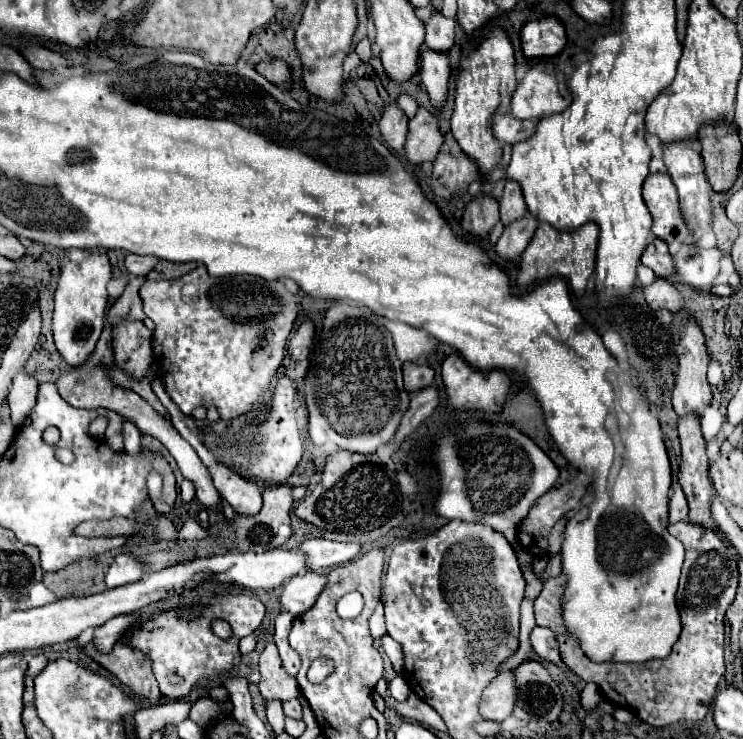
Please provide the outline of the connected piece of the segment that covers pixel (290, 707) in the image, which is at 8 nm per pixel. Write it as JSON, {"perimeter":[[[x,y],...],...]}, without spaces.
{"perimeter":[[[290,699],[288,703],[282,703],[282,709],[284,709],[286,717],[292,717],[292,719],[300,719],[302,717],[302,707],[300,707],[298,699]]]}

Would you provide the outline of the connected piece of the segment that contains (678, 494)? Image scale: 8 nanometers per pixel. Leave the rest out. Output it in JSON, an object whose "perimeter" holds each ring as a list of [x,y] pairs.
{"perimeter":[[[676,487],[670,497],[670,517],[668,519],[670,519],[670,523],[678,523],[678,521],[688,519],[688,503],[686,503],[686,497],[680,487]]]}

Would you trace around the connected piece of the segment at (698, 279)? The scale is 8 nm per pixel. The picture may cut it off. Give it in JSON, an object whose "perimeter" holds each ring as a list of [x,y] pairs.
{"perimeter":[[[682,245],[682,251],[674,255],[676,281],[696,289],[708,289],[720,273],[720,261],[724,253],[720,249],[702,249],[698,245]]]}

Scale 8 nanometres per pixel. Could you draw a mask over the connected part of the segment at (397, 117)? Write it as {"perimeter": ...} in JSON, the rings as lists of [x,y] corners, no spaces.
{"perimeter":[[[388,105],[386,107],[386,113],[378,121],[378,127],[380,127],[380,133],[382,133],[384,141],[394,151],[402,151],[404,149],[406,131],[408,131],[408,119],[396,105]]]}

